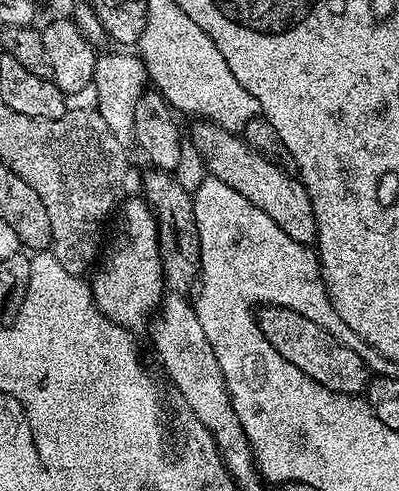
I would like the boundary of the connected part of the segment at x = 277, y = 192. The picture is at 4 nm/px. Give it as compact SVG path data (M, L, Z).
M200 121L192 131L192 143L200 155L211 178L223 181L229 188L236 189L252 205L264 209L292 241L313 244L318 237L318 222L312 209L312 201L308 197L301 178L290 180L279 164L272 163L260 153L256 153L239 134L224 130L209 121Z

